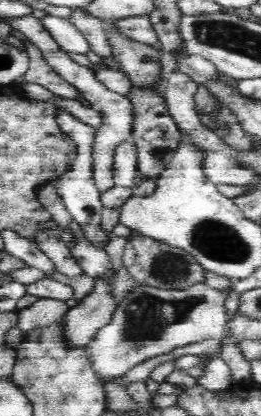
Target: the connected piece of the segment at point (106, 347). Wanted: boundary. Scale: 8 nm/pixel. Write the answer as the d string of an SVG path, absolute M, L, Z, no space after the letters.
M206 280L183 288L161 288L138 283L126 292L119 309L113 314L112 322L102 327L88 345L96 370L103 378L119 377L137 363L176 347L203 339L225 341L230 319L225 310L225 301L231 293L234 292L230 283L225 287L213 287Z

